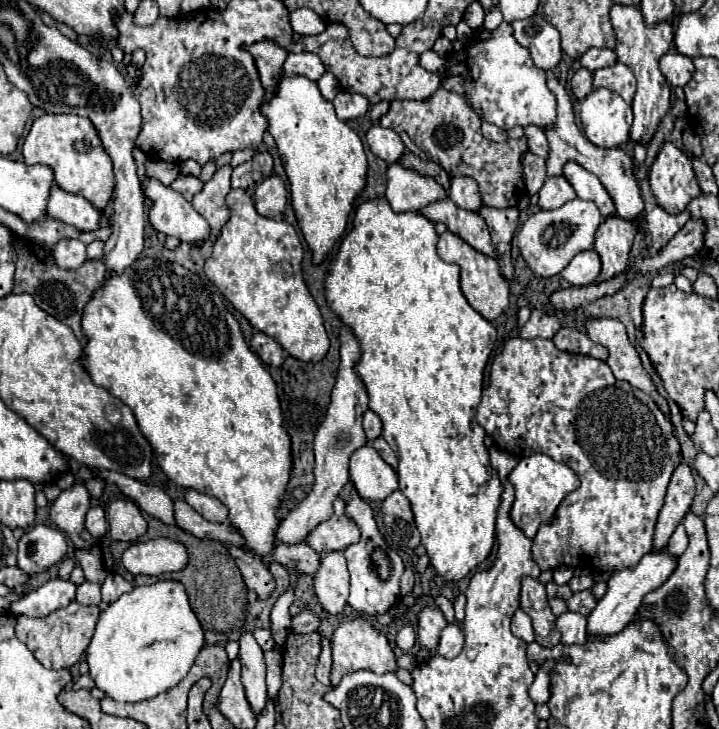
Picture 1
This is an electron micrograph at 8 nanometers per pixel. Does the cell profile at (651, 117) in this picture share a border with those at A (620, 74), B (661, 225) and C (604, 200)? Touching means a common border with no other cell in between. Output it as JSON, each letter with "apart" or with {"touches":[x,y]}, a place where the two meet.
{"A":{"touches":[633,74]},"B":"apart","C":"apart"}

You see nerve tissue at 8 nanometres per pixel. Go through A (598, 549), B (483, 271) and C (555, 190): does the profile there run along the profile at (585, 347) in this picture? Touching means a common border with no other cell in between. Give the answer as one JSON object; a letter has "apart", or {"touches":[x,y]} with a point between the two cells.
{"A":{"touches":[576,352]},"B":"apart","C":"apart"}

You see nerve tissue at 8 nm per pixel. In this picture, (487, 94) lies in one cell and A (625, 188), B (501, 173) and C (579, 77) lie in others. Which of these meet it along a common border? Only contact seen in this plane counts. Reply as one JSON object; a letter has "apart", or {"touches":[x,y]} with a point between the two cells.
{"A":{"touches":[555,102]},"B":{"touches":[471,107]},"C":"apart"}

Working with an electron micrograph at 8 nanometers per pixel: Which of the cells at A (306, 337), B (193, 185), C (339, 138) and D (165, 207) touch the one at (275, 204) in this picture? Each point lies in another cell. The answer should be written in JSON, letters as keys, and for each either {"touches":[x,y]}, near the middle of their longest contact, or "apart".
{"A":{"touches":[262,214]},"B":"apart","C":{"touches":[287,186]},"D":"apart"}

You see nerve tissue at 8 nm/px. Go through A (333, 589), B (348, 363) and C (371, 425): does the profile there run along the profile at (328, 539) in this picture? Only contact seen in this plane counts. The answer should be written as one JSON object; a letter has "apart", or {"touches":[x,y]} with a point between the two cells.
{"A":{"touches":[333,551]},"B":{"touches":[324,520]},"C":"apart"}

